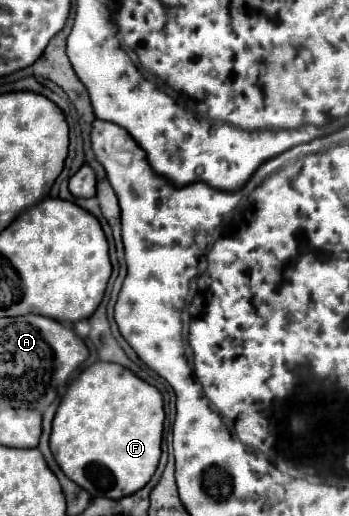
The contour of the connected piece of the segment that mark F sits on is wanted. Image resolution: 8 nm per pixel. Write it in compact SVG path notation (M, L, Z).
M95 361L93 365L85 367L81 375L69 385L67 395L55 411L51 451L63 473L77 485L85 487L93 497L121 499L139 491L153 477L161 455L163 421L163 397L153 385L141 381L123 365Z

